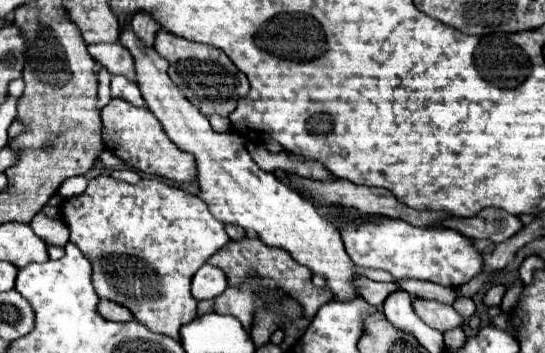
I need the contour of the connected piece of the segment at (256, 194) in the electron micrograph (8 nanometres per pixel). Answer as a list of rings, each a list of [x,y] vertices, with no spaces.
[[[124,25],[120,31],[120,43],[132,53],[136,65],[138,87],[146,101],[146,107],[158,117],[166,135],[186,153],[196,157],[198,165],[198,185],[200,197],[206,201],[210,213],[222,223],[236,223],[248,233],[256,233],[266,245],[286,249],[300,265],[306,265],[312,273],[326,277],[326,287],[334,293],[334,299],[346,301],[356,297],[352,285],[356,271],[354,263],[348,257],[340,233],[330,225],[316,207],[304,199],[298,191],[284,185],[274,173],[268,173],[256,165],[244,147],[244,137],[236,131],[216,133],[208,117],[192,105],[184,93],[168,77],[168,61],[156,53],[154,47],[142,45],[130,25]]]

